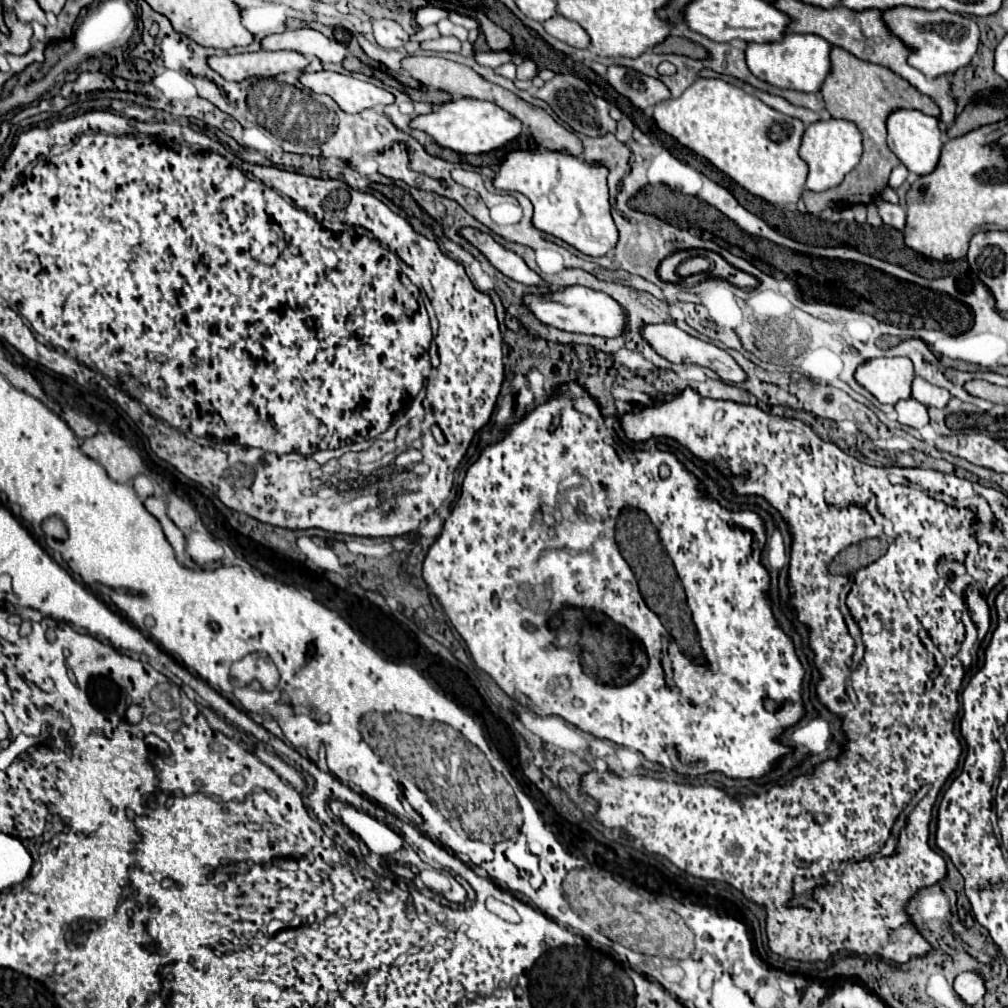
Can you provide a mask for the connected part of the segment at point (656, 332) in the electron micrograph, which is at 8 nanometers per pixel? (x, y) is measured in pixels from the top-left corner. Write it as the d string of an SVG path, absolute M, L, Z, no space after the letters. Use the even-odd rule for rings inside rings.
M659 323L659 325L643 325L641 327L641 335L643 339L661 355L665 357L667 361L671 363L693 363L693 365L701 365L701 367L707 367L711 371L715 371L723 381L729 381L729 383L739 383L745 379L745 373L741 371L741 367L731 359L731 355L719 347L715 347L713 343L707 343L707 341L701 341L697 337L691 337L687 335L685 331L681 331L679 327L675 325L669 325L669 323Z

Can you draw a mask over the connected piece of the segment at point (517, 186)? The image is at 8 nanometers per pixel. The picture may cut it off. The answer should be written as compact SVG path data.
M513 149L501 159L493 187L519 191L531 199L535 207L533 225L539 231L569 243L583 255L601 257L615 247L619 237L609 211L607 173L609 169L603 163L583 161L565 151Z

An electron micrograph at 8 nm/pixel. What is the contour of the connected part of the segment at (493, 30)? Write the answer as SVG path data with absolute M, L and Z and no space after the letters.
M477 11L475 19L479 21L479 27L481 27L481 31L493 51L507 51L511 47L511 43L513 43L511 35L505 29L501 29L499 25L495 25L491 19L487 19L485 13Z

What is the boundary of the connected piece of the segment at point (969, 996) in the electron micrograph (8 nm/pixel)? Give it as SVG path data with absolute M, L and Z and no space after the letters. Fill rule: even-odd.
M961 973L955 983L953 983L953 989L955 993L961 997L961 1001L967 1005L967 1007L973 1007L975 1003L979 1003L985 995L985 987L983 987L983 979L977 975L977 973Z

